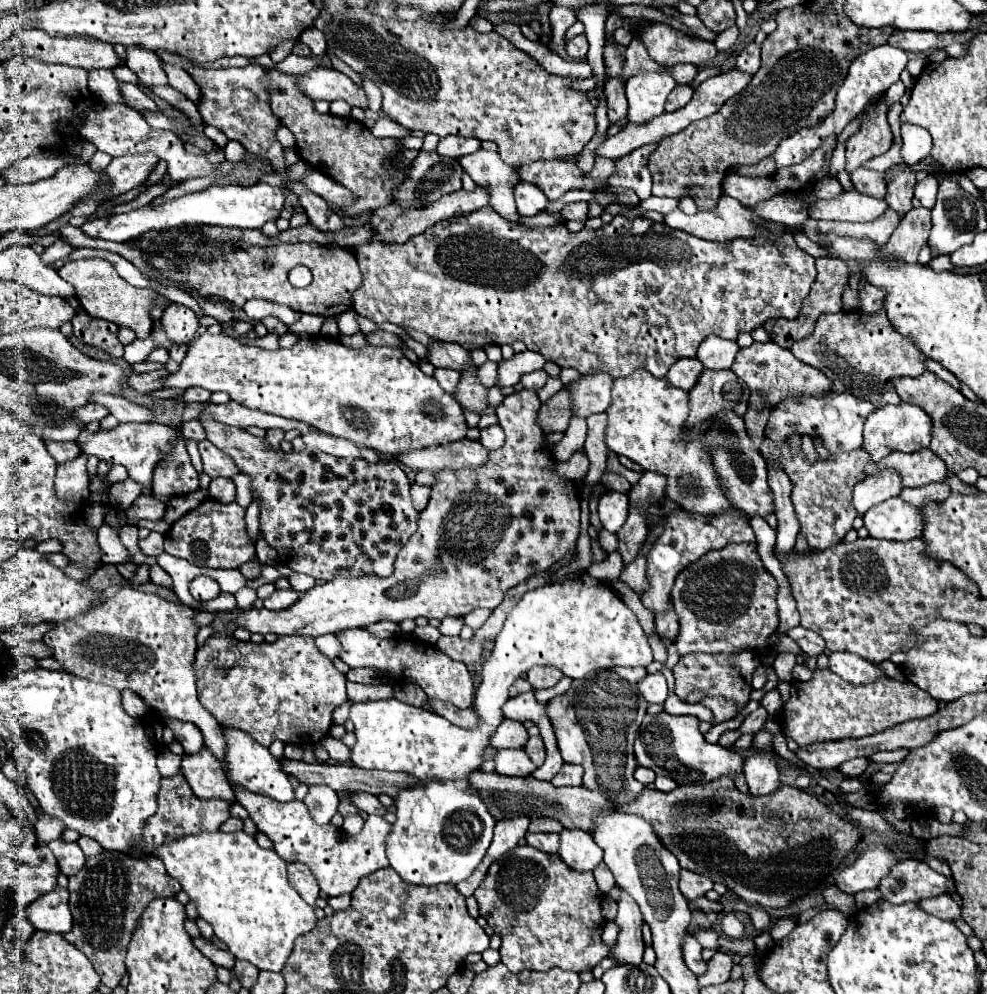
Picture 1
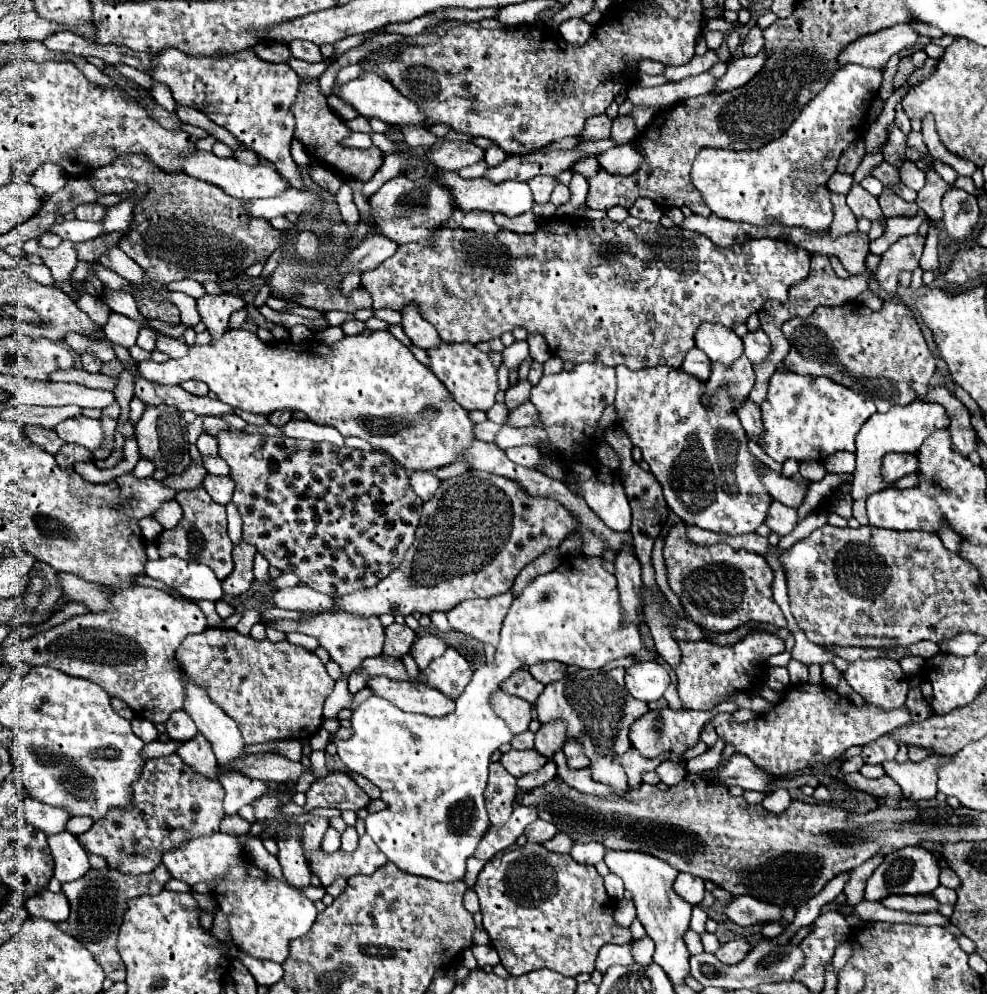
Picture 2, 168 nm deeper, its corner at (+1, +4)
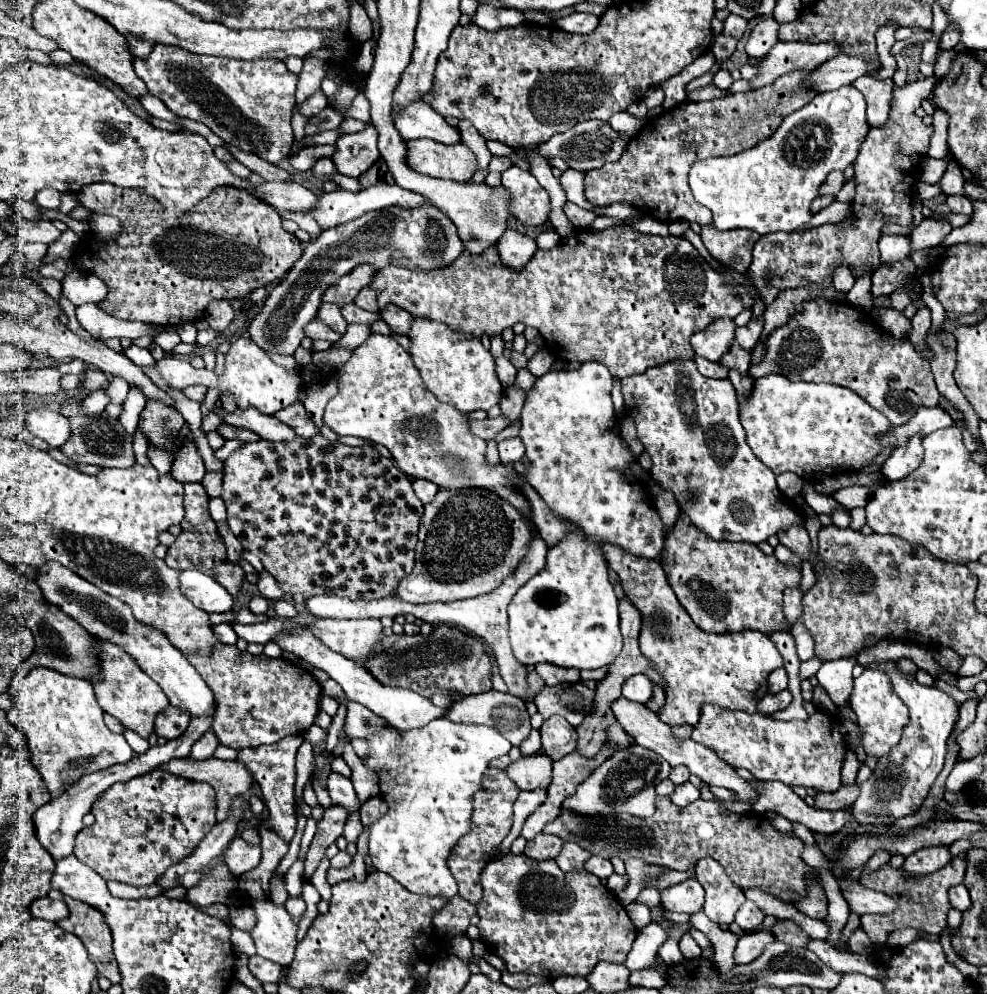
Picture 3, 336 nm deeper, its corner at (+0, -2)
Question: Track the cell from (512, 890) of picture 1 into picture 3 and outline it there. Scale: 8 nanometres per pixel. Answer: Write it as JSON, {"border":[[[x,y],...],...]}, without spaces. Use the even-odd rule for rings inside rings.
{"border":[[[507,854],[501,860],[491,860],[481,872],[483,898],[477,904],[477,916],[481,918],[479,938],[489,952],[503,958],[509,972],[539,974],[545,978],[559,976],[587,976],[593,966],[601,960],[623,964],[637,936],[637,928],[627,916],[623,904],[605,886],[601,890],[601,880],[587,870],[563,872],[555,860],[537,862],[527,856]]]}

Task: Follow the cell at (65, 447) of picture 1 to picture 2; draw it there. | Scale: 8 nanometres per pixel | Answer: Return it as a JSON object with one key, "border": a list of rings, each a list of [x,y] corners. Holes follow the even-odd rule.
{"border":[[[24,426],[24,432],[28,434],[28,438],[38,444],[42,450],[54,454],[64,446],[64,440],[60,440],[60,436],[56,436],[54,430],[42,428],[42,426]]]}

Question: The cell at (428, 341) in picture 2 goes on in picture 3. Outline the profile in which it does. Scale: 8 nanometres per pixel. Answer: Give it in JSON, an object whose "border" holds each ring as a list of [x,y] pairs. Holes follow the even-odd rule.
{"border":[[[389,304],[385,310],[381,310],[379,316],[389,324],[391,332],[395,332],[395,334],[407,334],[407,330],[411,328],[411,320],[413,320],[413,316],[409,316],[407,310],[401,310],[393,304]]]}

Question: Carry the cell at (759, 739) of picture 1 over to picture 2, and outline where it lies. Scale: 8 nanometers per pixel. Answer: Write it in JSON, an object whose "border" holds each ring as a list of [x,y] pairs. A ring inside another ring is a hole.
{"border":[[[800,684],[788,688],[782,702],[778,702],[770,714],[758,716],[750,722],[732,722],[730,714],[718,714],[710,720],[718,736],[732,744],[736,752],[748,756],[754,764],[774,776],[784,776],[814,764],[828,764],[846,748],[870,744],[884,736],[884,732],[908,722],[912,722],[912,714],[906,706],[884,710],[868,702],[856,704],[822,684]]]}

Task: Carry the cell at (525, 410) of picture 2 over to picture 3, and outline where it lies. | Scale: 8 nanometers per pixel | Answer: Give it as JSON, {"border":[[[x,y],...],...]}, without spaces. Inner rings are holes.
{"border":[[[497,416],[497,418],[485,418],[485,420],[467,420],[469,422],[469,428],[475,436],[481,436],[483,440],[493,440],[497,432],[501,432],[503,428],[507,428],[511,422],[505,420],[503,416]]]}

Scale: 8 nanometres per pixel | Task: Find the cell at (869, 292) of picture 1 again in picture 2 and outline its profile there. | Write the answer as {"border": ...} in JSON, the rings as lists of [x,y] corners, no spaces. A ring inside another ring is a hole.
{"border":[[[912,234],[896,240],[884,254],[878,264],[878,270],[874,272],[876,284],[880,284],[882,290],[888,294],[894,294],[898,288],[898,274],[902,270],[914,270],[920,262],[924,248],[924,236]]]}

